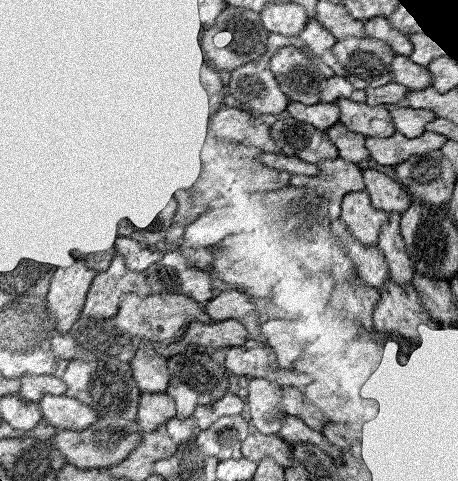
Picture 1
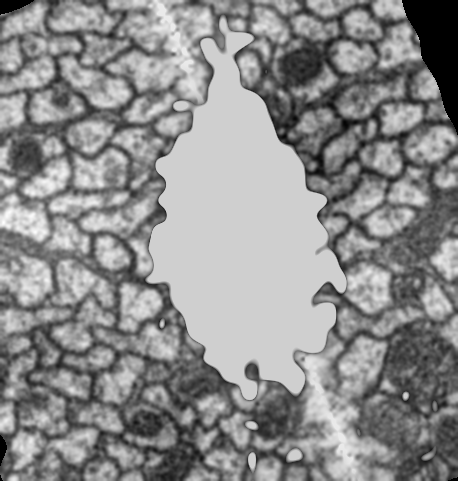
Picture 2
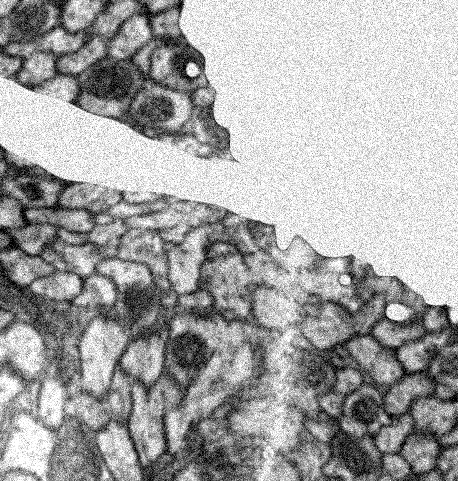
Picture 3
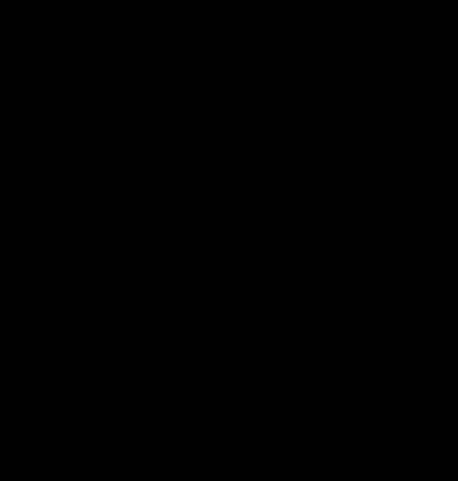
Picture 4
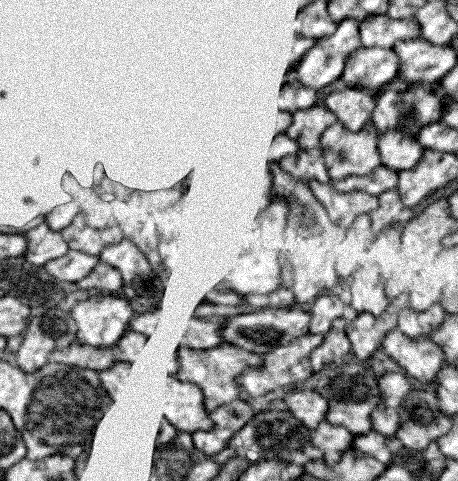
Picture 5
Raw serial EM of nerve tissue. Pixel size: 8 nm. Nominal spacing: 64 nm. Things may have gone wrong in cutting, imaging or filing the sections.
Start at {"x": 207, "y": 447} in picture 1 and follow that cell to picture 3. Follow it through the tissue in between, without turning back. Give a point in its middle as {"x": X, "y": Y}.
{"x": 365, "y": 412}

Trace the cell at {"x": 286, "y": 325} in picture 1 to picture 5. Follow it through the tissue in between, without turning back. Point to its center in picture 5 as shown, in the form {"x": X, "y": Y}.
{"x": 365, "y": 290}

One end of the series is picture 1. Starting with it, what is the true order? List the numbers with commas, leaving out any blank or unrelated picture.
1, 3, 2, 5

